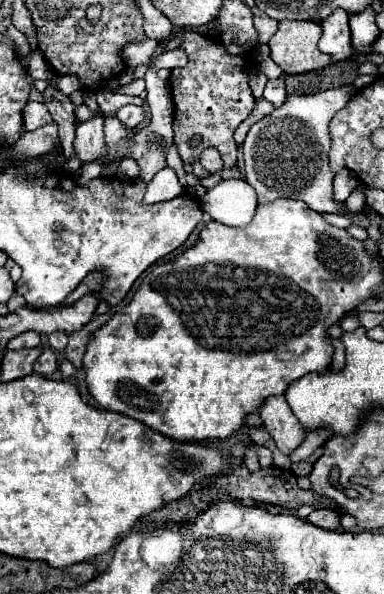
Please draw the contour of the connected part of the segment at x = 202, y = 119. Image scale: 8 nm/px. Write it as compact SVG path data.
M183 32L185 42L183 50L189 54L189 62L185 68L171 70L169 86L173 88L175 116L173 116L173 132L175 144L179 148L179 156L183 162L193 166L195 176L209 176L209 172L201 166L199 154L213 146L219 150L225 168L221 170L221 178L239 178L237 168L237 146L233 140L235 128L251 114L255 98L247 84L247 68L253 64L251 54L231 56L223 50L223 44L213 42L197 32Z

